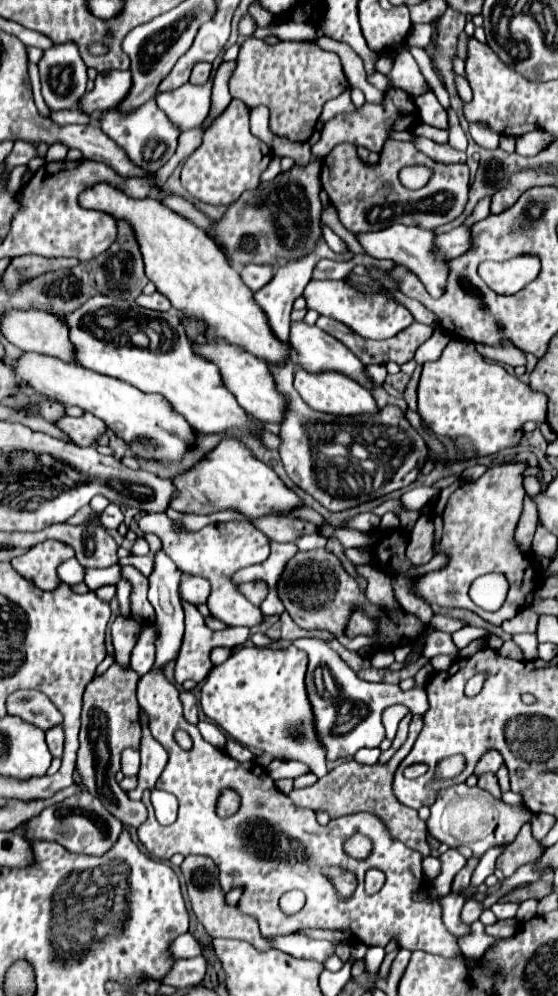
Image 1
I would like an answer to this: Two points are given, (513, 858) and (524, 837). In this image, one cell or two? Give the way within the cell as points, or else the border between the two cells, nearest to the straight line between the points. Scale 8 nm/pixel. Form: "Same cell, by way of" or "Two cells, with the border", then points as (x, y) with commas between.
Same cell, by way of (524, 850)

